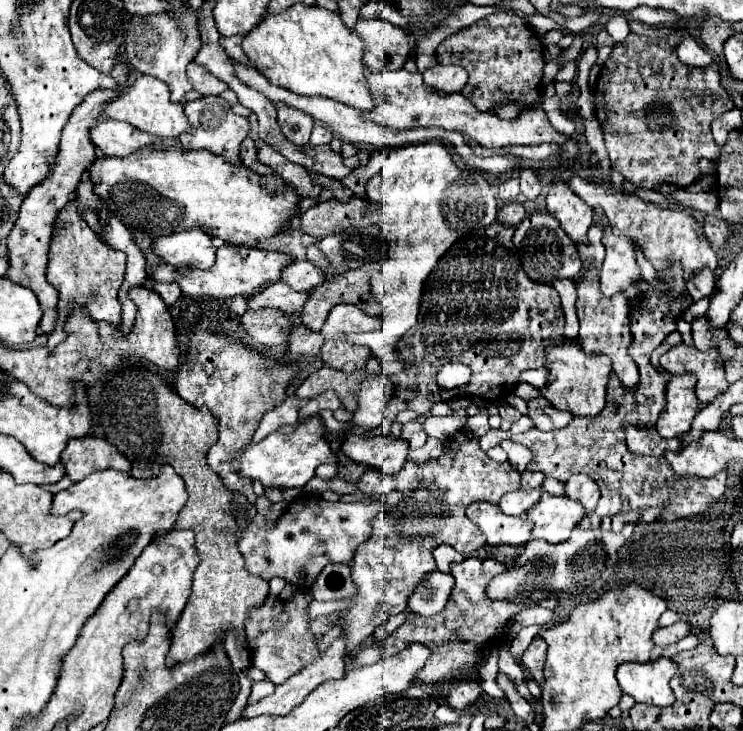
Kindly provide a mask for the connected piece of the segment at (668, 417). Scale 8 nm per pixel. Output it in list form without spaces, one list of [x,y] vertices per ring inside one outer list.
[[[682,374],[674,376],[666,388],[666,406],[656,422],[656,428],[662,438],[684,436],[690,426],[692,418],[698,414],[700,402],[694,394],[696,376]]]

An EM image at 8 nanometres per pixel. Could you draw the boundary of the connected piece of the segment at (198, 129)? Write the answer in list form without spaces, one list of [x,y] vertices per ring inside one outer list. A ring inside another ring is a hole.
[[[206,96],[206,98],[198,98],[194,102],[186,102],[186,116],[192,124],[192,132],[190,134],[182,134],[180,146],[182,148],[200,148],[200,150],[208,150],[212,154],[220,154],[226,162],[234,162],[240,164],[240,144],[248,134],[248,118],[244,116],[236,116],[230,108],[230,104],[220,98],[220,96]]]

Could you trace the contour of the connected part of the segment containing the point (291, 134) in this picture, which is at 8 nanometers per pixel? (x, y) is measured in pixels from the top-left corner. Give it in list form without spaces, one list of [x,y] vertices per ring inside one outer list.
[[[278,102],[276,110],[278,110],[278,124],[282,128],[282,134],[296,146],[308,144],[310,132],[314,128],[314,120],[308,114],[286,106],[284,102]]]

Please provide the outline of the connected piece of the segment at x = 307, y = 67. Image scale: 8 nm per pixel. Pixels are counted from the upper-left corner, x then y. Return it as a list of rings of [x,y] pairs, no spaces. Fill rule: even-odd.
[[[294,4],[278,14],[266,14],[258,26],[254,26],[244,38],[242,38],[242,50],[254,64],[254,68],[268,78],[268,82],[274,82],[280,88],[286,88],[300,96],[324,96],[332,98],[336,102],[342,102],[346,106],[358,108],[358,110],[372,110],[376,100],[372,98],[366,76],[364,76],[364,60],[362,60],[362,40],[344,26],[344,22],[338,18],[336,12],[318,8],[318,6],[304,6]]]

